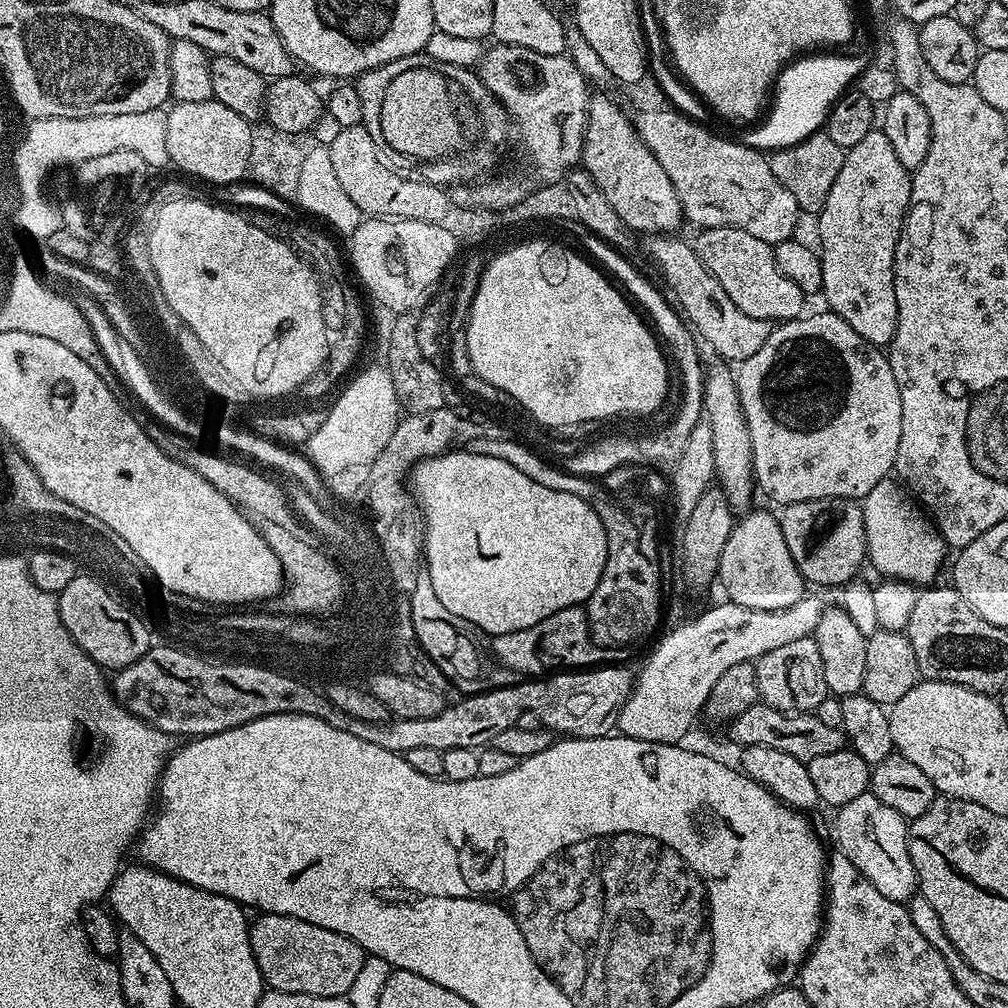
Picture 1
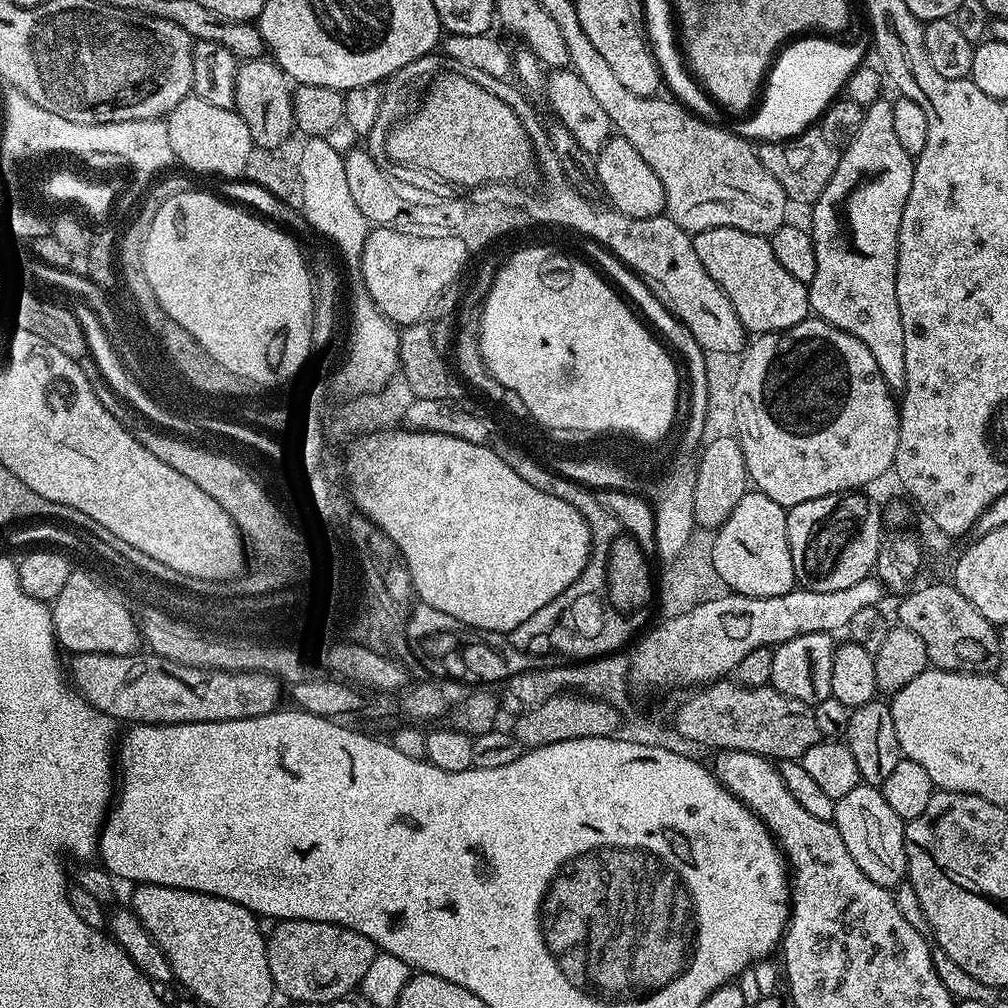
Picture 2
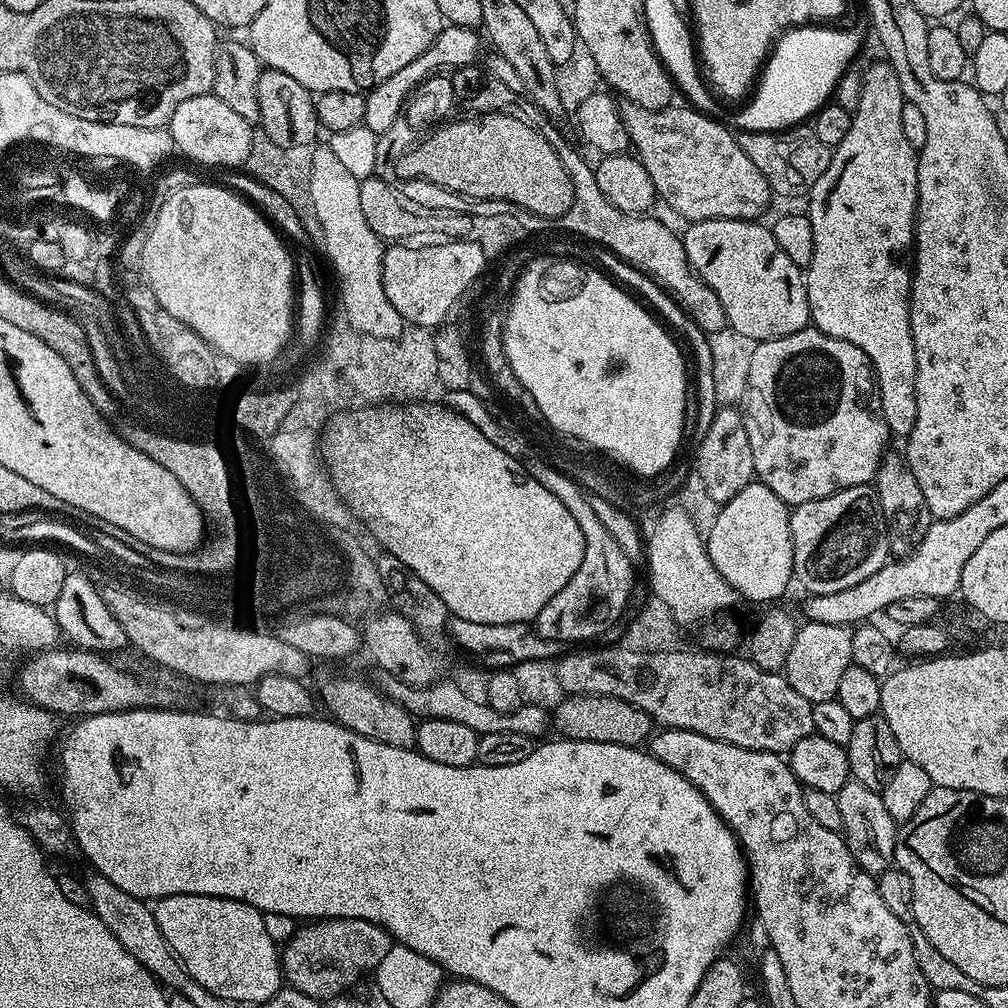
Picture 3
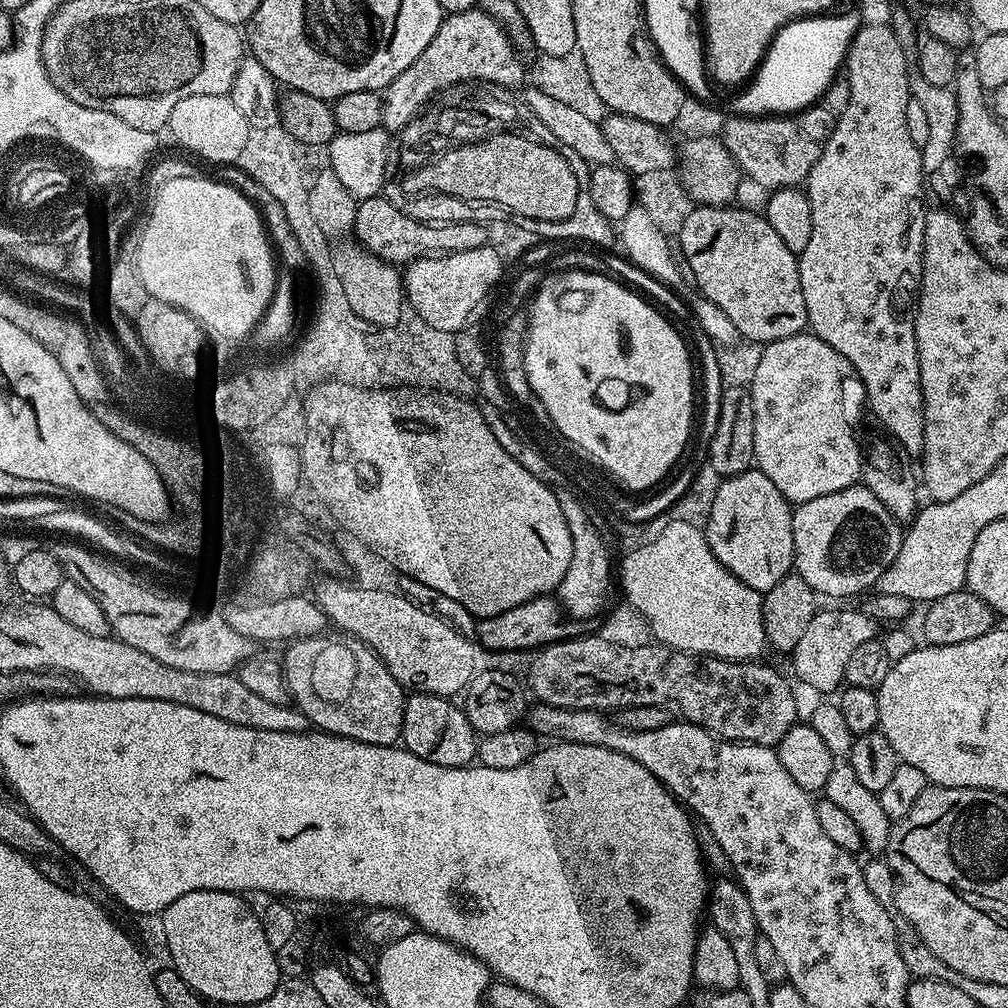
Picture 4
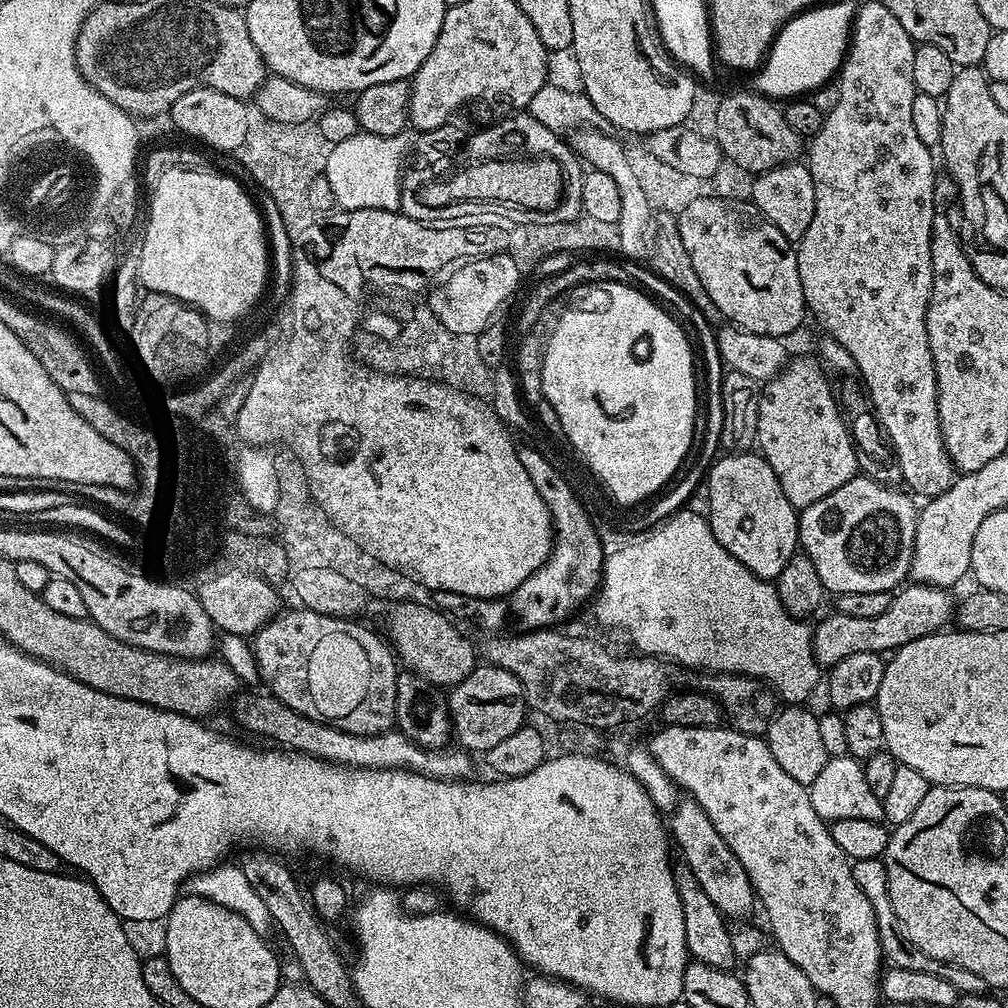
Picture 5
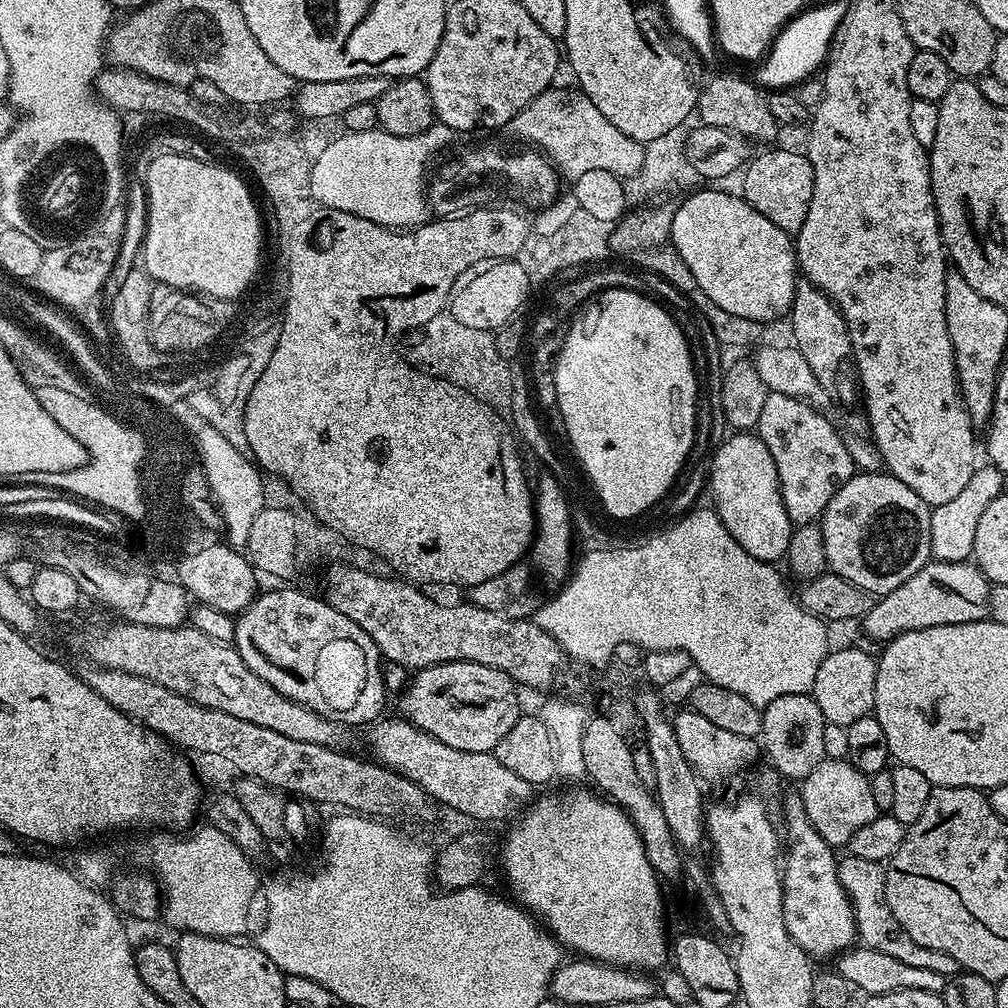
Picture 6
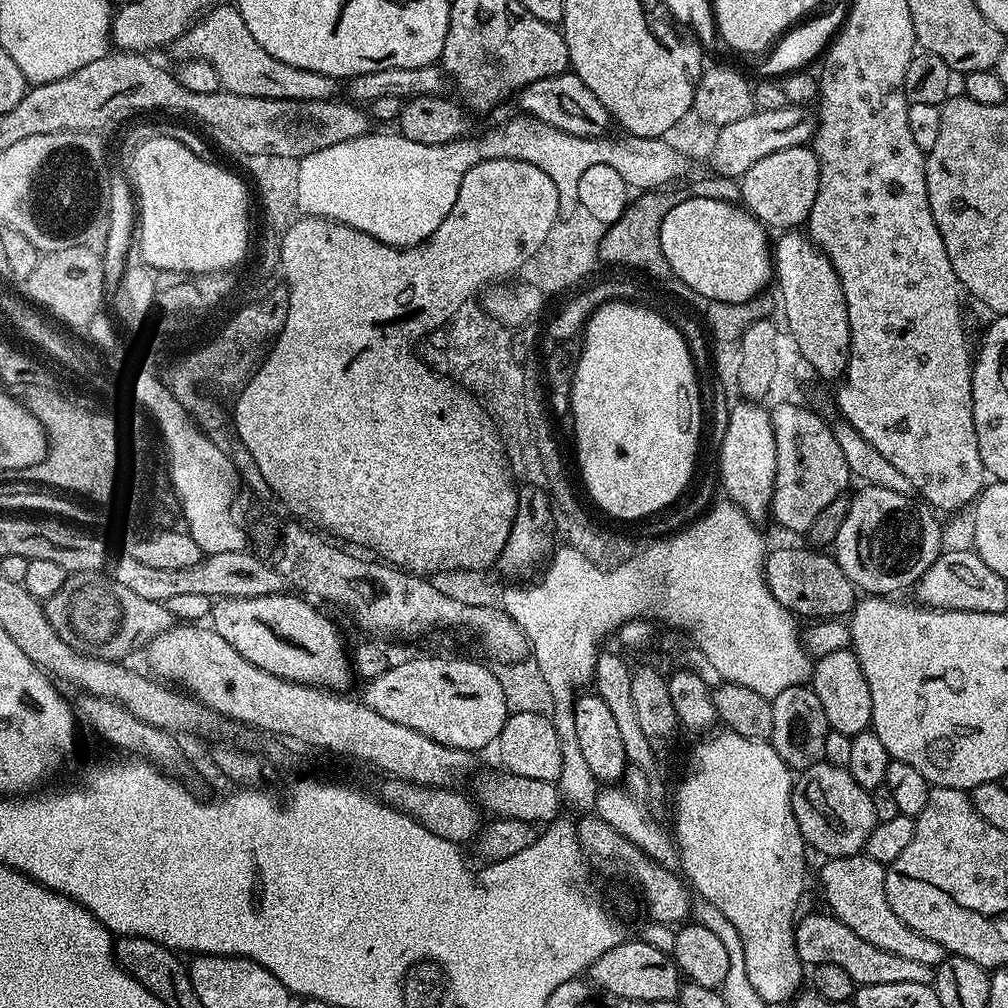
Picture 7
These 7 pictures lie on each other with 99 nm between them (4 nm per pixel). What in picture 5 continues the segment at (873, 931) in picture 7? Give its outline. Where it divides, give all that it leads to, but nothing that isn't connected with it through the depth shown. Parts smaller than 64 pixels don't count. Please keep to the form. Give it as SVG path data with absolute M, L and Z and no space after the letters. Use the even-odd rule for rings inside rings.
M866 858L865 860L855 861L852 866L852 877L854 882L858 882L862 894L866 894L866 898L874 910L880 948L884 952L885 961L891 967L901 968L902 970L923 970L926 974L938 974L938 978L942 978L945 982L950 982L950 986L954 986L957 993L960 994L965 992L970 994L989 994L990 989L987 982L982 978L978 978L978 974L970 974L970 970L962 970L961 968L940 964L934 958L922 954L922 950L918 950L918 946L914 946L914 942L910 942L910 938L904 932L902 922L898 922L898 914L894 914L894 906L890 906L890 886L886 878L886 866L883 859Z

